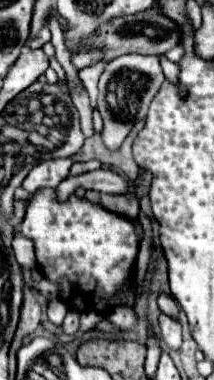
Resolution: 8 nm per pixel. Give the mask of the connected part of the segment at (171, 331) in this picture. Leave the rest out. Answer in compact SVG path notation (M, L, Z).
M160 314L158 318L158 326L162 330L162 338L168 346L172 348L180 348L180 342L182 342L182 328L180 328L180 322L172 316L166 316L166 314Z

